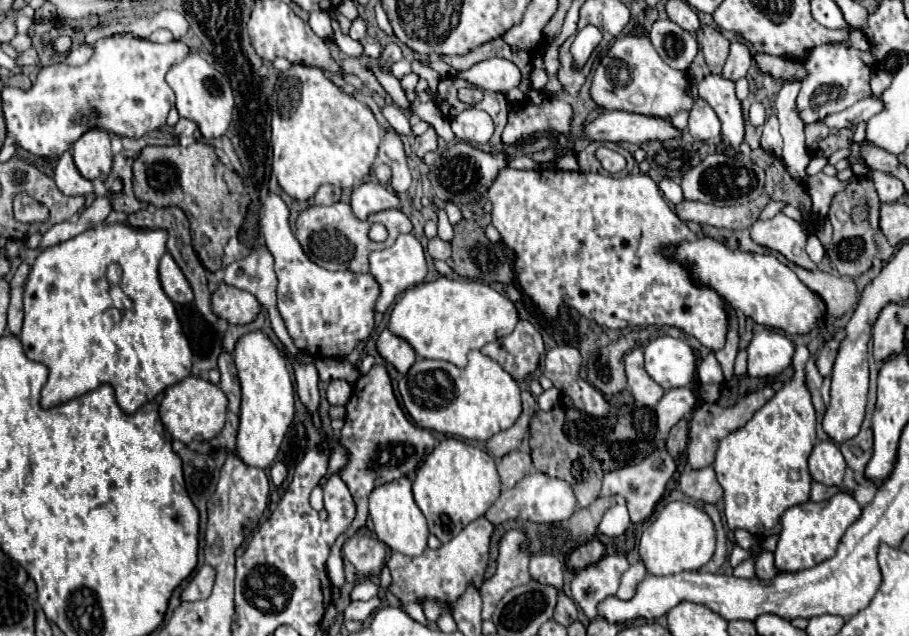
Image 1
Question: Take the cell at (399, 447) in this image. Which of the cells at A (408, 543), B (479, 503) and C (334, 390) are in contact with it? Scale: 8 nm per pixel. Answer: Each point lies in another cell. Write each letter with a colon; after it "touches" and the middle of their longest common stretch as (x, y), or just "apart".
A: touches (384, 484)
B: touches (421, 464)
C: touches (350, 395)

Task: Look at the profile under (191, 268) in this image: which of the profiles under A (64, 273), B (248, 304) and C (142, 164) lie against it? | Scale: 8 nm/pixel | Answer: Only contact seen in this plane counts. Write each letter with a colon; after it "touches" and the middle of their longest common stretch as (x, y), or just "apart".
A: touches (153, 228)
B: touches (211, 308)
C: touches (190, 234)

